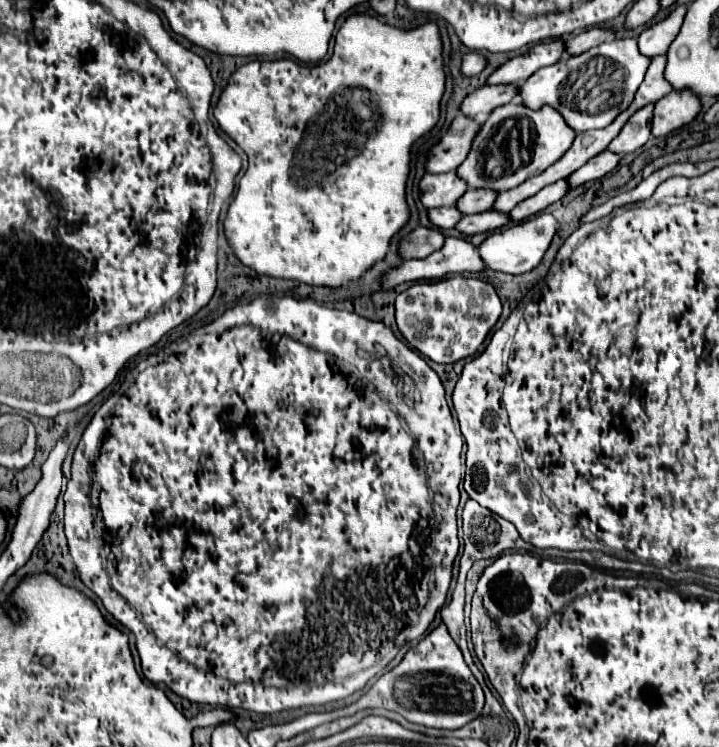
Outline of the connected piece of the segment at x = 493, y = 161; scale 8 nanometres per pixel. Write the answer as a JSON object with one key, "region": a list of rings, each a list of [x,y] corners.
{"region":[[[511,101],[503,107],[497,107],[483,123],[479,139],[475,139],[467,159],[459,165],[457,175],[463,175],[469,187],[507,191],[515,185],[521,185],[529,177],[543,173],[547,167],[559,161],[573,145],[573,139],[575,131],[567,125],[557,109],[543,105],[541,109],[533,111],[521,101]]]}

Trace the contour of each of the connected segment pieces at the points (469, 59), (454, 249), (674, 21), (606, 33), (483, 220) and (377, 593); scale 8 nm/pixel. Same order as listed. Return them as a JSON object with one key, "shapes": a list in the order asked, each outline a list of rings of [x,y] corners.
{"shapes":[[[[471,51],[471,53],[467,53],[465,57],[463,57],[463,65],[461,65],[461,71],[463,71],[463,75],[479,75],[483,69],[487,67],[487,59],[481,55],[481,53],[477,53],[477,51]]],[[[447,237],[443,251],[435,251],[425,259],[409,259],[401,267],[391,269],[383,279],[383,287],[393,289],[405,281],[441,279],[449,273],[477,273],[483,269],[485,263],[471,241],[463,237]]],[[[679,5],[669,17],[643,29],[643,33],[639,35],[639,51],[643,51],[643,55],[647,57],[665,53],[669,45],[675,41],[675,37],[679,35],[685,15],[687,15],[687,5]]],[[[593,27],[587,29],[579,35],[573,35],[567,39],[567,53],[569,55],[579,55],[583,51],[589,51],[593,47],[599,47],[605,41],[613,41],[615,39],[615,31],[613,29],[603,29],[603,27]]],[[[483,211],[475,215],[465,215],[457,229],[465,235],[475,235],[475,233],[485,233],[485,231],[495,231],[509,225],[509,213],[503,211]]],[[[259,297],[251,303],[237,305],[233,309],[227,309],[219,319],[213,323],[199,327],[191,331],[189,335],[173,341],[165,349],[161,349],[155,355],[149,355],[145,361],[141,361],[133,371],[127,373],[119,397],[113,405],[113,401],[107,401],[91,419],[87,425],[71,465],[71,479],[67,483],[67,491],[63,495],[65,499],[65,535],[69,541],[69,551],[75,561],[75,567],[79,571],[81,581],[103,601],[105,609],[123,625],[127,627],[135,639],[137,639],[137,651],[141,657],[141,669],[143,675],[151,683],[163,683],[173,693],[177,693],[183,699],[189,699],[193,703],[207,703],[207,705],[219,705],[229,709],[247,709],[255,713],[279,713],[287,709],[306,709],[309,712],[327,711],[327,705],[345,701],[359,693],[360,699],[366,690],[383,674],[396,666],[393,660],[397,654],[405,654],[411,646],[403,646],[413,639],[423,637],[431,621],[435,619],[435,613],[445,605],[447,589],[451,583],[451,569],[453,561],[457,557],[459,539],[457,539],[457,505],[459,505],[459,483],[465,473],[465,465],[461,463],[461,449],[463,449],[463,435],[457,431],[455,421],[451,417],[445,389],[439,379],[439,375],[427,365],[427,361],[409,345],[399,341],[393,331],[379,323],[369,321],[357,313],[349,311],[337,311],[327,309],[311,299],[293,299],[293,297]]]]}

